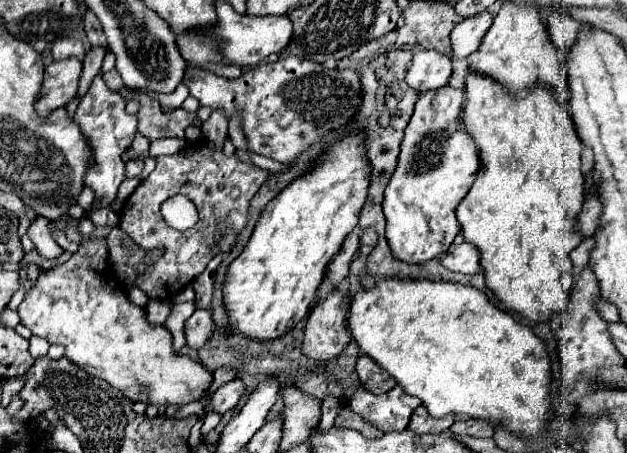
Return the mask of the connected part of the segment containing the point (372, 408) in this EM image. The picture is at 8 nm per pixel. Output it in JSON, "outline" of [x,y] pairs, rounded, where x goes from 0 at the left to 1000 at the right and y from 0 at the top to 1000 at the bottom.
{"outline":[[[571,852],[555,879],[555,901],[584,932],[600,936],[609,954],[641,954],[670,892],[673,887],[663,874],[648,870],[641,852],[628,852],[622,865],[606,874],[596,874]]]}

